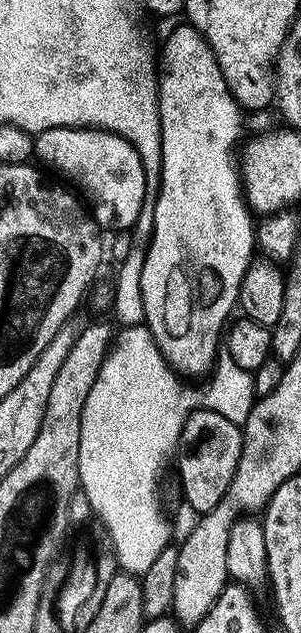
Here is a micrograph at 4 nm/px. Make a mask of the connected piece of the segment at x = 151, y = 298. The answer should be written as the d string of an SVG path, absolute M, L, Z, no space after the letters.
M182 22L173 33L165 40L165 49L159 52L159 83L157 86L157 109L161 115L161 182L156 185L157 201L153 204L153 234L149 237L149 246L145 249L143 262L143 323L153 335L153 340L159 346L163 358L169 363L170 368L177 371L182 377L201 376L212 373L214 364L217 363L217 354L223 344L223 333L238 307L237 295L243 282L243 274L249 268L249 263L255 258L255 221L254 213L245 202L241 186L241 169L239 167L239 145L242 143L241 115L243 109L233 97L233 91L216 54L203 38L198 28L188 22Z

